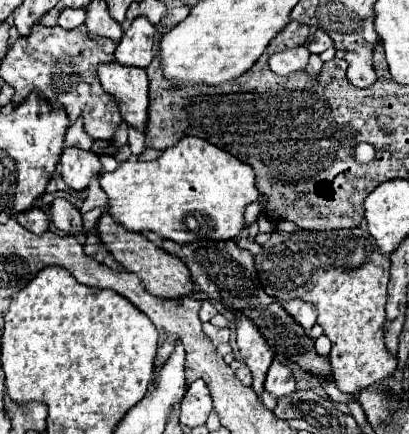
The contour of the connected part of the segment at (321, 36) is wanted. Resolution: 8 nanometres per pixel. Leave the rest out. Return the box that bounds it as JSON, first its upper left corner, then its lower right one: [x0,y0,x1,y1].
[308,29,332,55]

